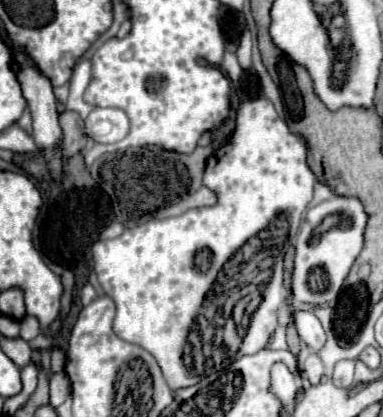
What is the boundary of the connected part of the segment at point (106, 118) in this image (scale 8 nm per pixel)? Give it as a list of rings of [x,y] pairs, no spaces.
[[[95,107],[85,119],[85,129],[97,143],[117,143],[129,133],[129,117],[117,107]]]

